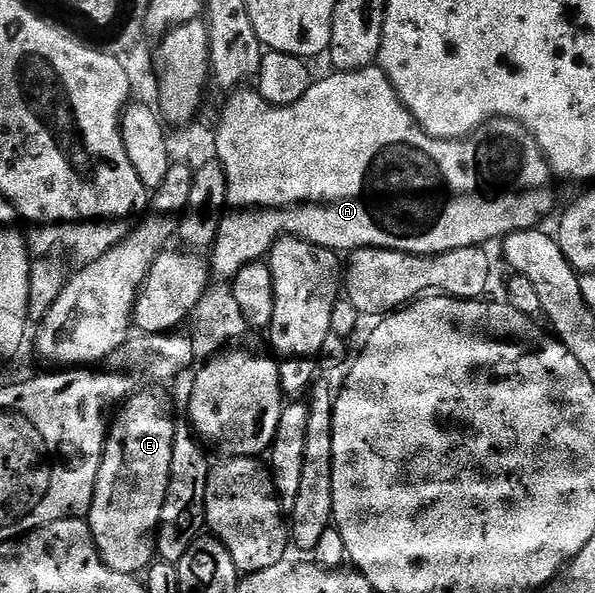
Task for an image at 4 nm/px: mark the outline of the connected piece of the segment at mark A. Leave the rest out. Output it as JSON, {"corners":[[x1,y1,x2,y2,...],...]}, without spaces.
{"corners":[[374,64,365,66,363,70,330,72,327,78,322,78,319,82,318,79,311,81,308,92,304,92,304,96,300,96,294,106,268,104,254,88,235,89,227,98,230,99,218,118,218,131,214,134,214,142,212,141,217,161,224,168,228,184,226,211,208,254,208,265,213,277,218,280,232,280,240,268,250,262,265,259,270,253,270,245,284,234,295,234,297,238,335,252,351,252,365,246,374,246,376,249,398,250,401,253,433,255,465,246,482,246,490,238,503,239,517,230,535,229,541,223,538,221,554,206,556,179,550,172,550,165,546,162,540,144,530,135,530,129,523,122,518,122,515,118,491,118,464,138,434,138,420,128,420,124,411,116,392,88,388,76]]}

